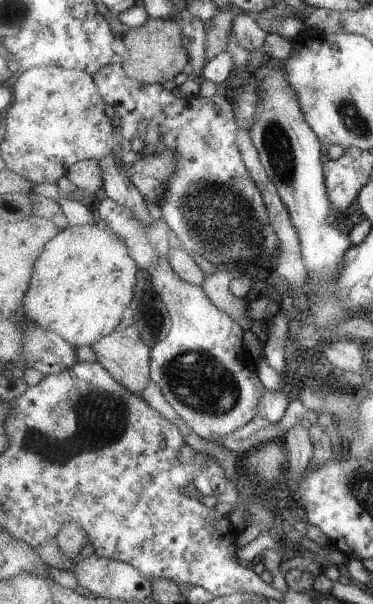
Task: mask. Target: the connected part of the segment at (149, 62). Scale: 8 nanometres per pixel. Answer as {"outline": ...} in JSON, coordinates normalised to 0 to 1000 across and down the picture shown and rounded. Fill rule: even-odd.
{"outline":[[[399,30],[383,45],[343,46],[324,66],[338,78],[324,106],[359,132],[434,139],[442,132],[469,131],[480,121],[507,114],[509,94],[493,79],[493,55],[488,45],[469,36]]]}

